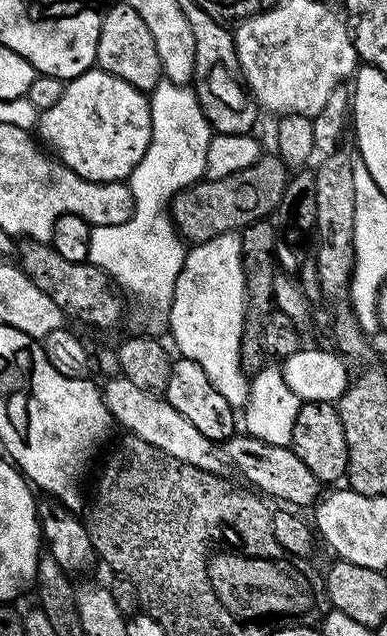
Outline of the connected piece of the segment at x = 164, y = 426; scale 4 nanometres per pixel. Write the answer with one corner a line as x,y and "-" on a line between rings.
123,375
107,379
104,384
106,405
111,417
126,427
125,431
132,436
139,436
144,442
164,450
172,458
180,458
180,462
188,462
192,466
200,466
200,470
221,473
224,460
217,451
212,449
212,441
204,438
180,410
176,410
161,395
140,390
140,386
132,386

